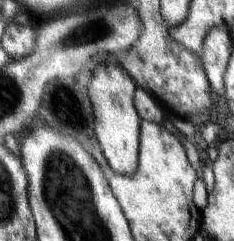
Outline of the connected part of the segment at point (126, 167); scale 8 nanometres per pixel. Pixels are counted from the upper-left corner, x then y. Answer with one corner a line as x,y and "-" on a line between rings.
116,62
97,64
88,86
88,95
90,95
95,117
95,137
110,167
124,175
130,175
135,170
139,158
141,119
133,102
136,88
137,85
130,74

